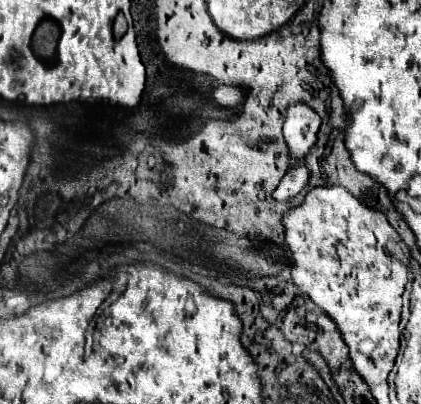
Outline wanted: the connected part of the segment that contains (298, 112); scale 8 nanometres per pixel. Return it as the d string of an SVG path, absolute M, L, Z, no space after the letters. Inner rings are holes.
M292 104L284 118L284 140L292 158L304 158L316 144L320 116L306 104Z

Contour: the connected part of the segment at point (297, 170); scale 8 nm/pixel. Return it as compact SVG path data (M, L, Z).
M302 164L290 166L290 170L284 174L284 178L280 180L280 184L274 192L274 198L278 202L286 202L286 200L294 198L298 192L304 190L304 186L308 184L308 178L310 178L310 172L306 166L302 166Z

